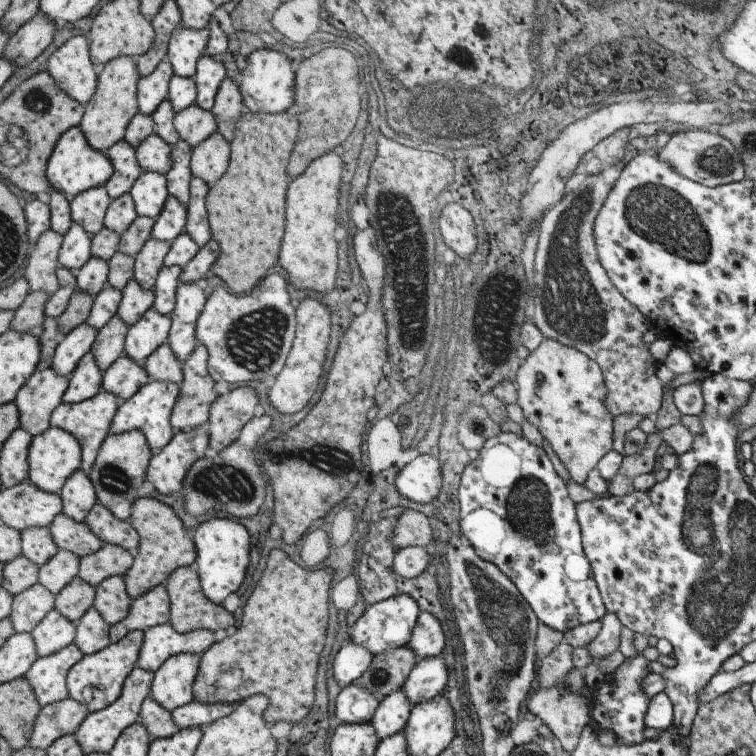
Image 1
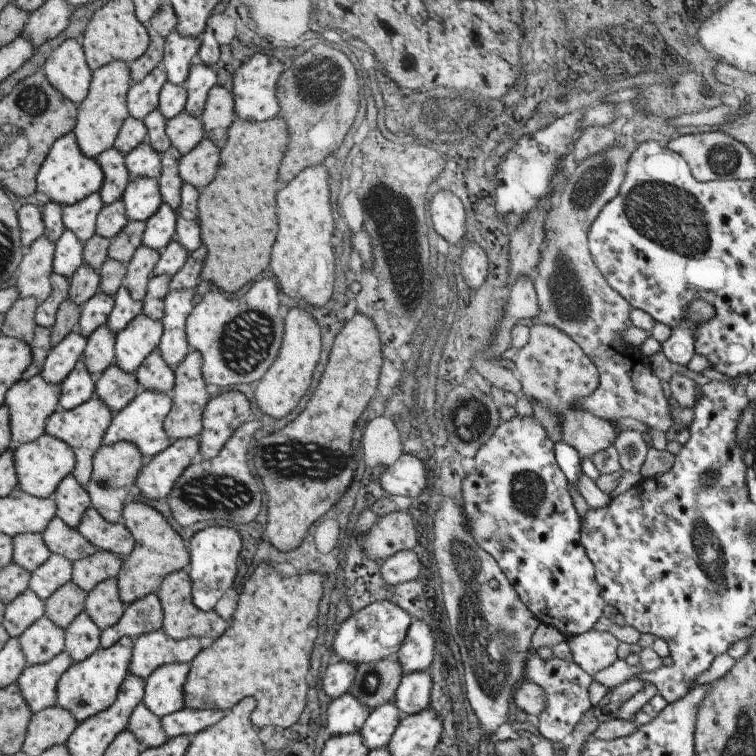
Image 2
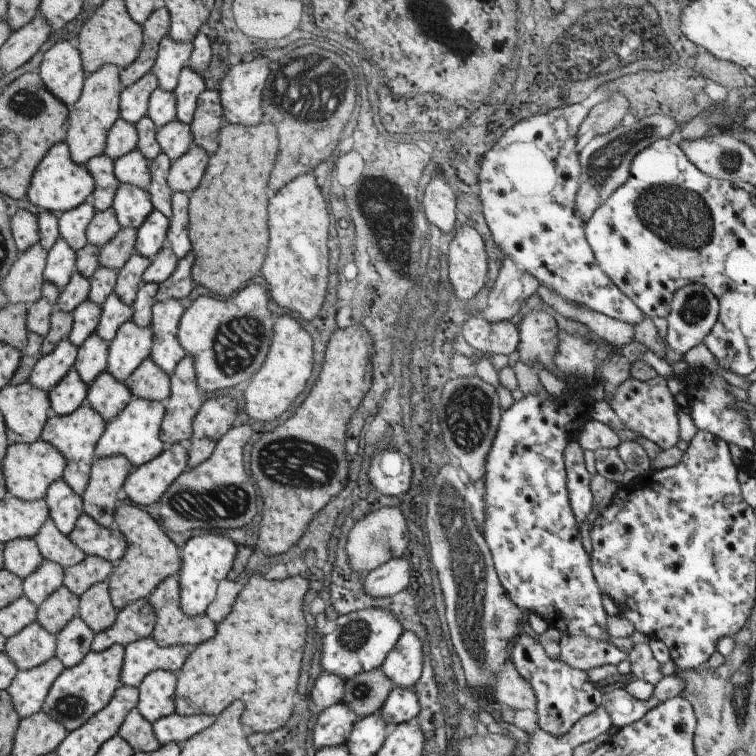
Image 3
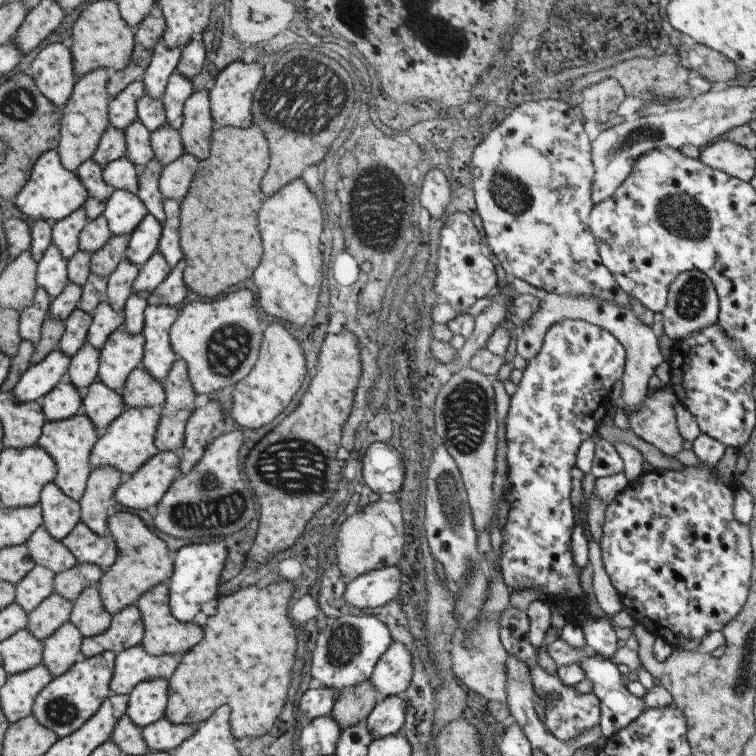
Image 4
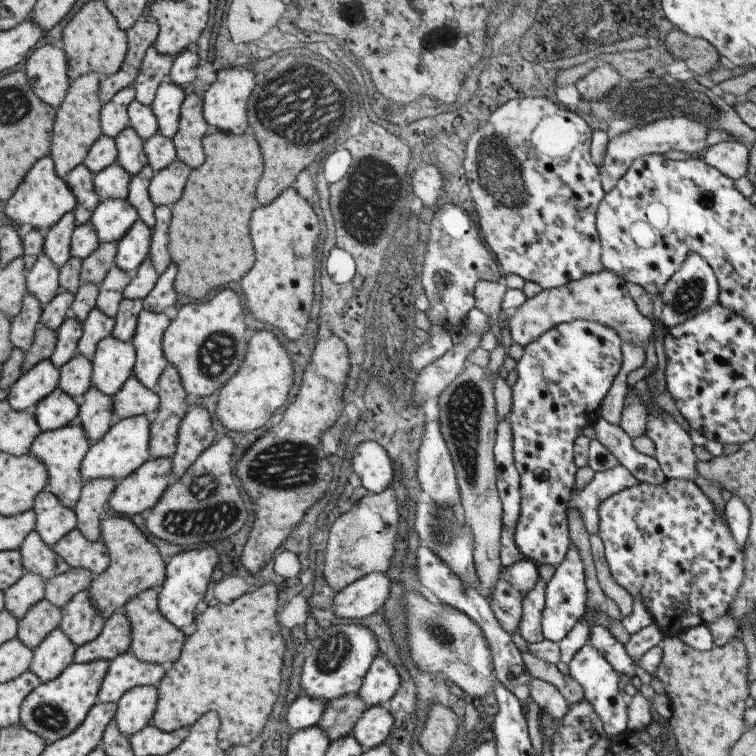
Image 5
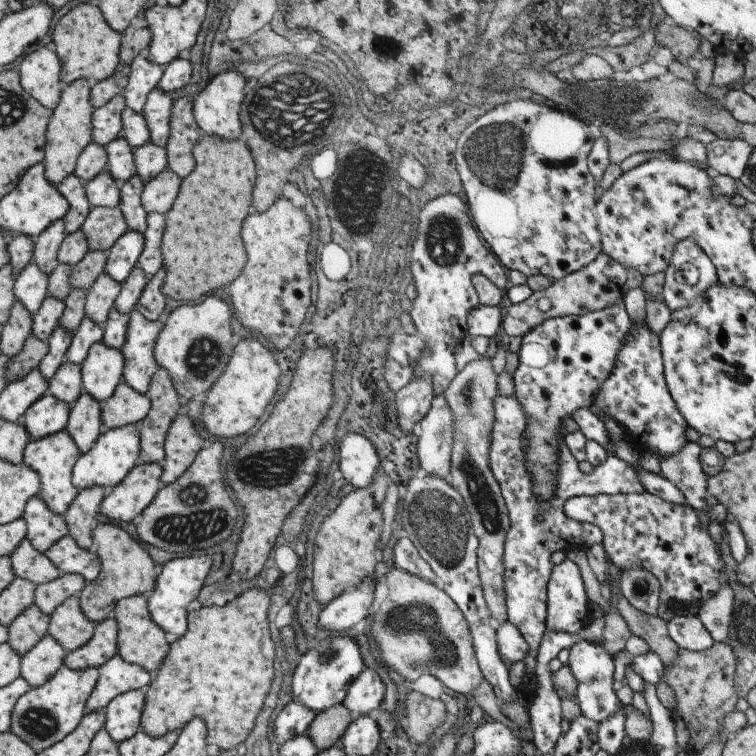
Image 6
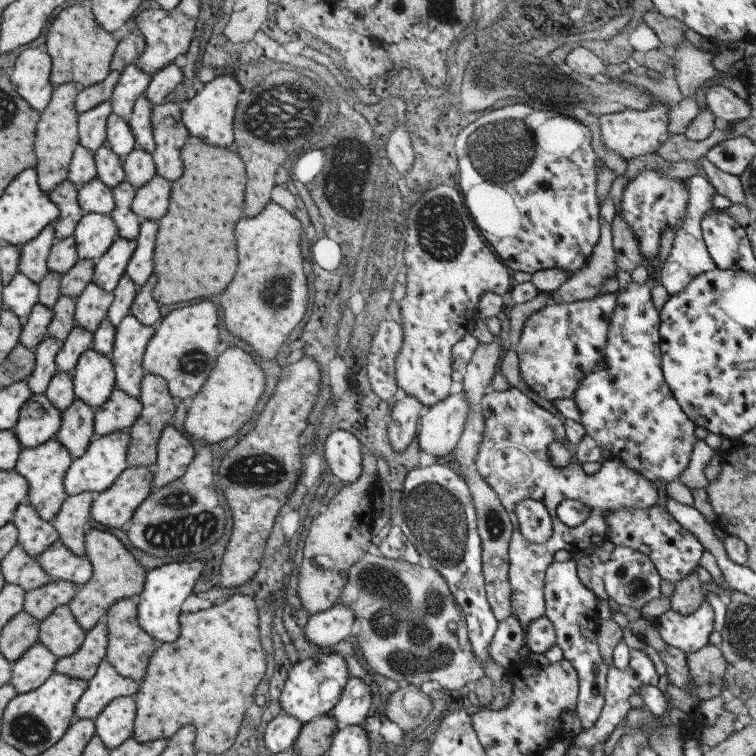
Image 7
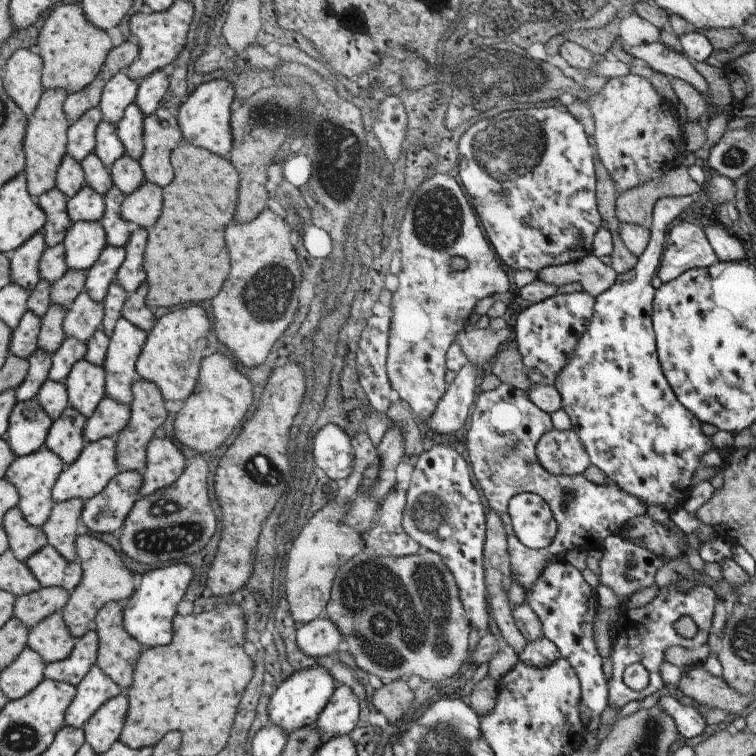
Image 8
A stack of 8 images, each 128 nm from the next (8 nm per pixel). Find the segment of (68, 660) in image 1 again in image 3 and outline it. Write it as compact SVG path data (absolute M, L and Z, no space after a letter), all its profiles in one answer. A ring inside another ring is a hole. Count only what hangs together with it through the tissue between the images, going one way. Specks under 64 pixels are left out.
M53 656L35 668L17 671L6 691L19 718L42 710L43 700L51 683L64 668L65 666Z

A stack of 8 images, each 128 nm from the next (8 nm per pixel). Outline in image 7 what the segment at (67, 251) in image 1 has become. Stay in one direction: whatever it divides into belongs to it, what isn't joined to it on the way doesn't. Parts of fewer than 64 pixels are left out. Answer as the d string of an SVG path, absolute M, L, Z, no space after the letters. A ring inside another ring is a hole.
M17 272L1 290L1 302L17 316L21 325L27 322L27 317L37 303L38 284L31 282Z

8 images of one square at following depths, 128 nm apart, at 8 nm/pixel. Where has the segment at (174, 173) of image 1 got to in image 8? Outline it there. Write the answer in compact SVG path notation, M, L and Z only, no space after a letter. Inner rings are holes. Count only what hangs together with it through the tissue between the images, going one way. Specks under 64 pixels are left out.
M112 186L102 198L105 202L105 210L103 210L103 216L99 219L99 224L105 230L106 246L123 247L127 244L131 234L127 231L128 222L125 222L119 214L124 196L117 190L117 186Z

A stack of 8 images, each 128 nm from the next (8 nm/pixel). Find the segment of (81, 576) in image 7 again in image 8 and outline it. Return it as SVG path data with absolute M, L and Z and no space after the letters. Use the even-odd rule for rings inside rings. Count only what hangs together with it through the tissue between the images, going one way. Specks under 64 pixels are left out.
M49 545L42 546L25 560L29 570L41 587L55 586L70 593L81 580L81 566L76 561L68 562Z

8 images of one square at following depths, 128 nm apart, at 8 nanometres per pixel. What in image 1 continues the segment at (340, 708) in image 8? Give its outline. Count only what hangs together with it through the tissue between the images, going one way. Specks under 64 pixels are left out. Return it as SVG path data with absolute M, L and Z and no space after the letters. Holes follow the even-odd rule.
M419 611L406 646L417 659L440 655L445 638L439 620L429 612Z

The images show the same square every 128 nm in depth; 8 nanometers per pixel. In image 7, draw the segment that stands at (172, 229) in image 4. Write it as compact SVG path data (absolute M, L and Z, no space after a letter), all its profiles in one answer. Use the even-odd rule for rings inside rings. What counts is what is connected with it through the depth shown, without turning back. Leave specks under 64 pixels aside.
M141 220L139 223L139 234L135 239L136 247L127 262L124 274L135 284L140 287L149 276L151 276L151 246L155 240L155 222L153 220Z

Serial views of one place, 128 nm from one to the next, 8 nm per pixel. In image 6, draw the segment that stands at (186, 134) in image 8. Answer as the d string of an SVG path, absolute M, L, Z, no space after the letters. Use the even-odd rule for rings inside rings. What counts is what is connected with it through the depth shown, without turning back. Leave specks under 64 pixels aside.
M235 71L216 74L192 99L191 114L197 122L202 134L213 135L223 140L241 139L241 122L239 122L239 107L243 100L245 79Z

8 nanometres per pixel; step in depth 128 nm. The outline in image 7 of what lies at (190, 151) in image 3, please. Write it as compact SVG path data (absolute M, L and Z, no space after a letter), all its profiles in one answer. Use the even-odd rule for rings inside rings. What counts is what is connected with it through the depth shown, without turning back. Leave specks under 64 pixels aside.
M159 175L153 176L147 184L136 188L131 201L131 212L139 220L159 220L165 214L169 198L169 182Z

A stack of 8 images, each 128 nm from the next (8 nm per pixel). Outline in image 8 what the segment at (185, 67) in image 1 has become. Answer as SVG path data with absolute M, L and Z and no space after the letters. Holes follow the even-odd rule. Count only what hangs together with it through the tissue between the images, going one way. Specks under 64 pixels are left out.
M119 72L114 74L101 92L101 100L97 104L101 112L101 120L115 126L119 122L123 111L134 102L137 94L138 82L127 78L127 74Z

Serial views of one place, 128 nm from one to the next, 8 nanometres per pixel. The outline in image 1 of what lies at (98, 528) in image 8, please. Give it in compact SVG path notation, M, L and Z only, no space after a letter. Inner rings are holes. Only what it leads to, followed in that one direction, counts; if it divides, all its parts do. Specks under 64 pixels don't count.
M205 425L189 432L174 433L172 439L154 452L145 469L145 480L159 492L172 494L181 490L181 482L193 462L209 454L208 434Z

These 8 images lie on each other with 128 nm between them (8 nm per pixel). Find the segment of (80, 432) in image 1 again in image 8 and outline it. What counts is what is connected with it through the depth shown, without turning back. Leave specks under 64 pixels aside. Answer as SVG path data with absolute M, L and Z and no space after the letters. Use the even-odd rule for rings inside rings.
M44 446L25 456L15 457L13 462L9 464L4 478L17 490L16 506L27 524L35 527L45 524L45 520L47 520L49 512L51 512L51 507L54 505L53 500L51 500L51 488L53 488L55 480L57 480L63 469L63 460Z

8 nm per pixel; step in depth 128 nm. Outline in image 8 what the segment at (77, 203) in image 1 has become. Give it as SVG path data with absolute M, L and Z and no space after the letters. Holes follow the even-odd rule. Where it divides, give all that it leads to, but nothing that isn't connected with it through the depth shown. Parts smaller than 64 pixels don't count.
M40 231L11 252L8 255L10 282L15 282L17 286L27 292L33 290L40 281L37 264L39 264L39 258L41 258L45 247L43 234Z

